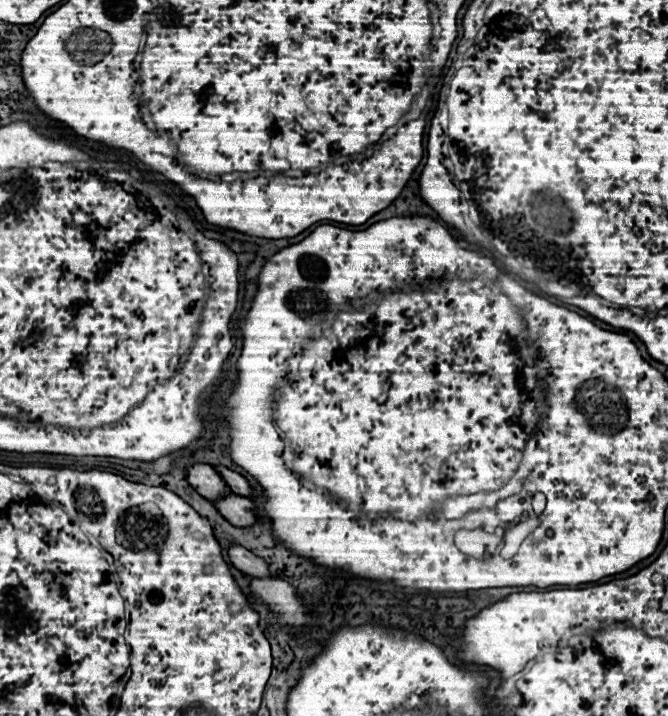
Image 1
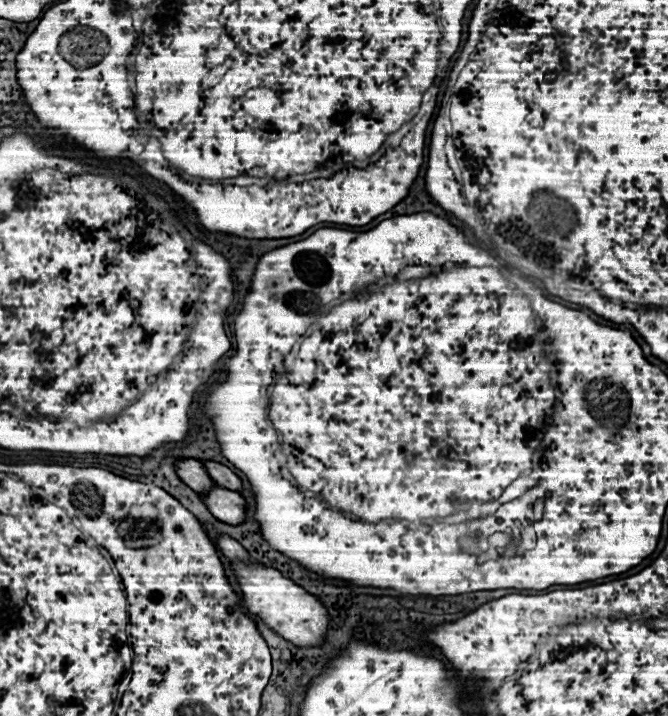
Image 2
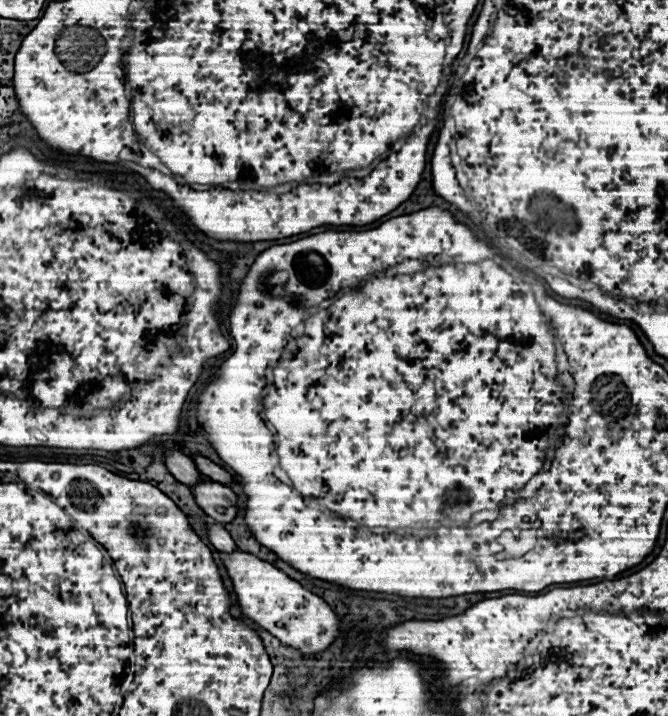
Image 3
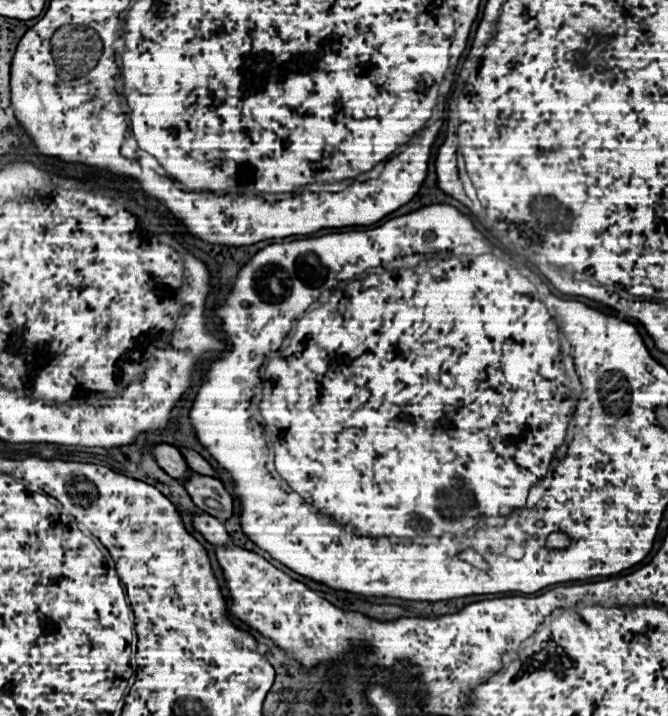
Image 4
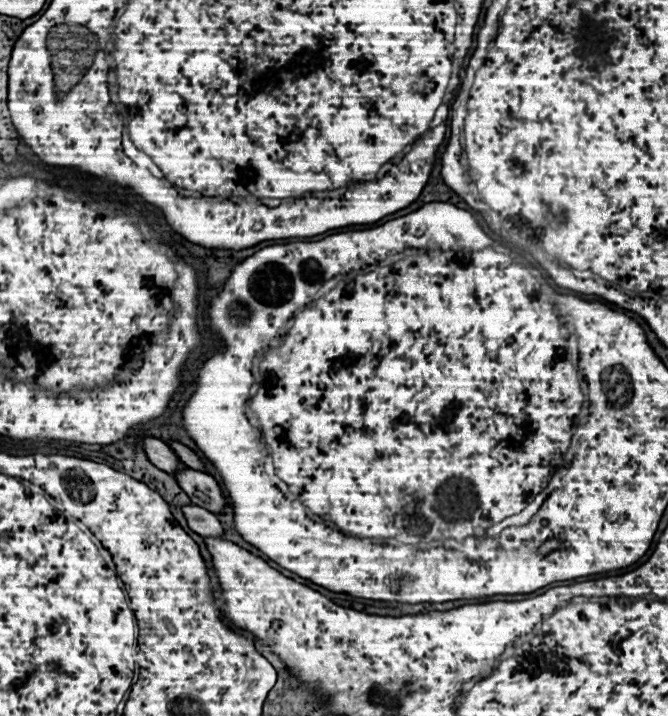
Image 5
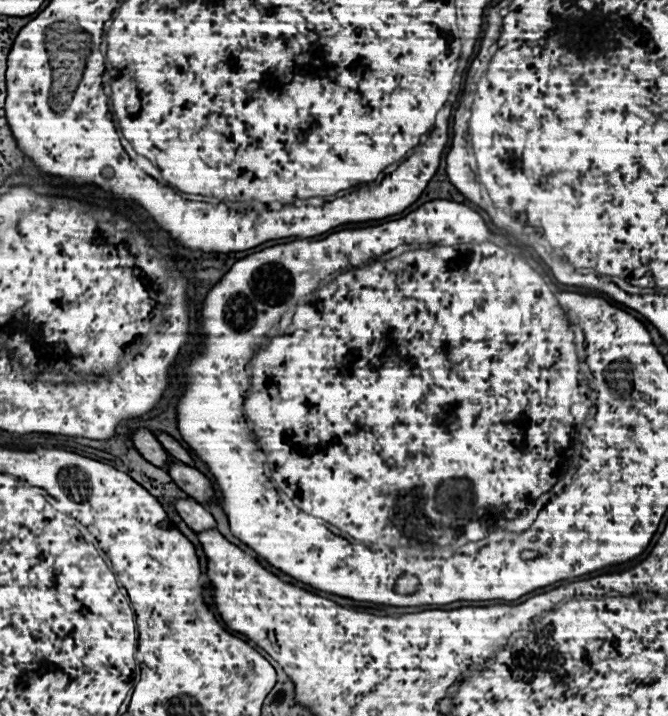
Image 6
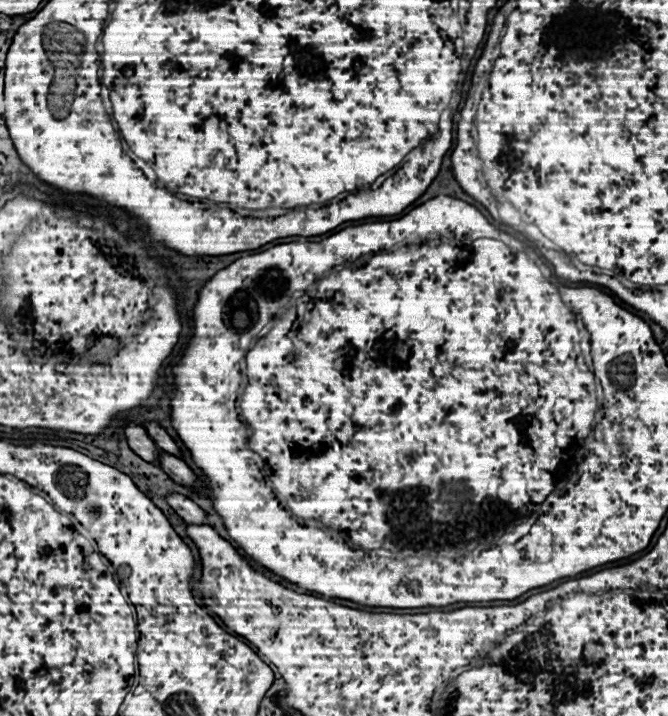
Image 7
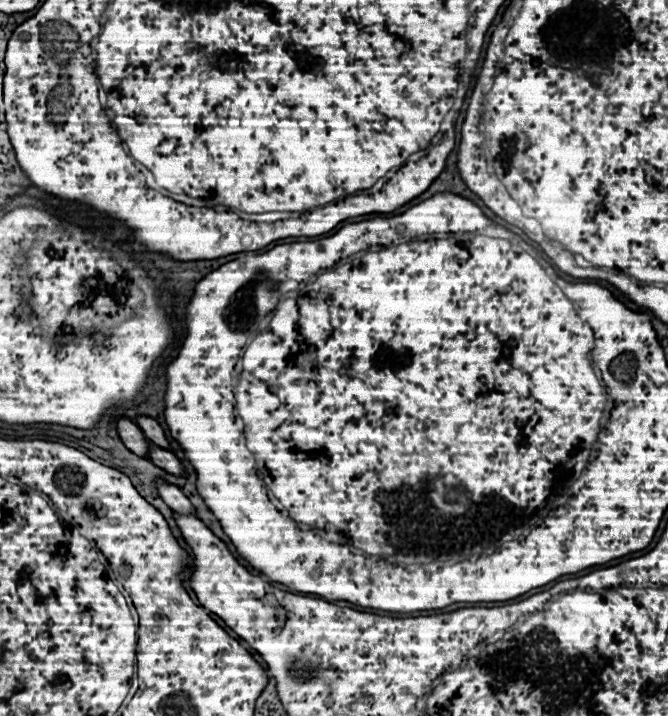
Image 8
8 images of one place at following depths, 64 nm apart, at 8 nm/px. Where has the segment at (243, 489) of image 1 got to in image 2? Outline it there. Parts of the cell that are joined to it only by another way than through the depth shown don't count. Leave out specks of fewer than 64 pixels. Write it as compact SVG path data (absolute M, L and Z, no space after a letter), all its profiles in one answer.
M204 462L206 470L210 472L210 476L222 486L222 488L228 488L228 490L234 490L234 492L240 492L242 490L242 480L226 466L218 464L218 462Z

